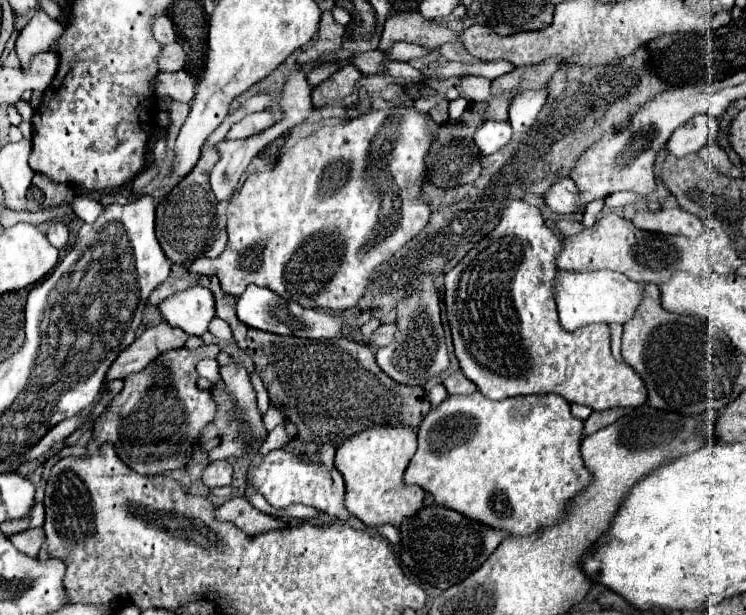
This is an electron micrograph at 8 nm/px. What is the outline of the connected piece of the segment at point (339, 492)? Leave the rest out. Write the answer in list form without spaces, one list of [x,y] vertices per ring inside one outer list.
[[[294,438],[282,448],[276,448],[264,454],[262,462],[256,464],[252,470],[248,470],[246,480],[274,508],[306,504],[342,522],[348,522],[350,518],[354,518],[344,506],[346,482],[344,482],[344,476],[334,466],[334,446],[330,442],[316,444],[316,442],[300,442],[298,438]]]

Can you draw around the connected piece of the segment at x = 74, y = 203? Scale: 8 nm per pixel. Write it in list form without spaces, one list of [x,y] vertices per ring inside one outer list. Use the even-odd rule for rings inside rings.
[[[76,196],[74,200],[56,204],[54,208],[58,208],[58,206],[70,206],[74,210],[74,214],[78,218],[82,218],[84,222],[94,222],[96,216],[100,216],[100,212],[102,212],[102,204],[92,200],[92,198],[88,198],[88,196]]]

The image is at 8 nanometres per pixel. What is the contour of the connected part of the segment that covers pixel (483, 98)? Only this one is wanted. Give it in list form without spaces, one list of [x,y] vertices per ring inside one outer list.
[[[466,76],[462,78],[462,92],[464,98],[470,98],[472,102],[488,102],[492,92],[490,92],[490,80],[488,78],[476,78],[476,76]]]

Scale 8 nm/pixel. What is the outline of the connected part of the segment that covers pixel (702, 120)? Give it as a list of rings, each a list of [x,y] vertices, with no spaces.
[[[700,114],[696,118],[690,118],[686,124],[674,130],[670,136],[666,148],[670,154],[682,158],[686,154],[698,152],[710,142],[716,142],[720,136],[720,124],[716,118],[708,114]]]

